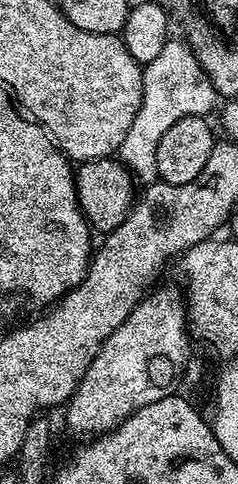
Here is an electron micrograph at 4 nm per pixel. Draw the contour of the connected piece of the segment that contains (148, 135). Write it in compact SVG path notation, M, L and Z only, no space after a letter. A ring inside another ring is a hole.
M169 38L154 60L145 64L143 72L142 105L130 125L130 131L123 138L118 157L133 176L139 182L142 181L141 184L147 185L159 178L157 151L164 133L182 117L210 114L214 103L217 104L218 96L191 47L181 38Z

